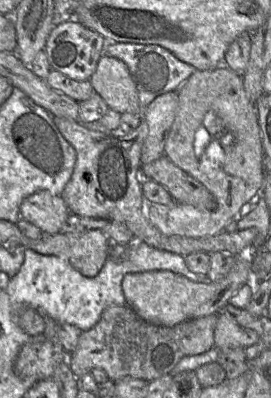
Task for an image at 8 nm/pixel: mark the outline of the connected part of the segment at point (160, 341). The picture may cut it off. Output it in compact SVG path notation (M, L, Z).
M127 304L110 305L94 327L81 331L76 349L68 355L68 365L75 377L101 368L113 382L127 376L150 382L169 374L183 357L213 348L217 320L218 314L211 314L168 327L141 319Z

